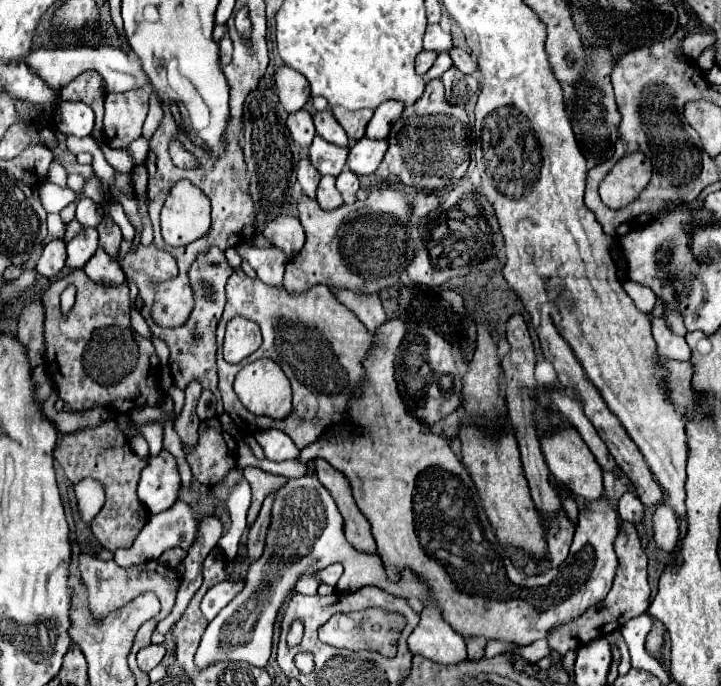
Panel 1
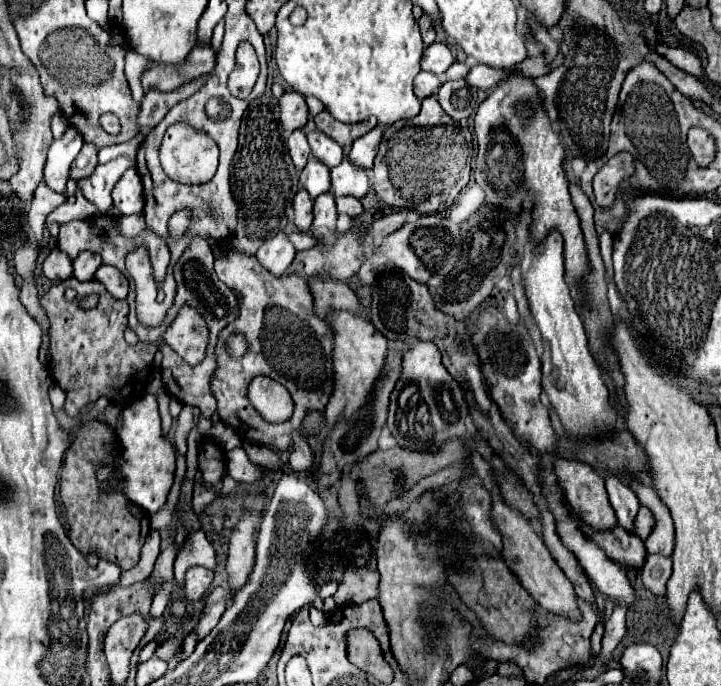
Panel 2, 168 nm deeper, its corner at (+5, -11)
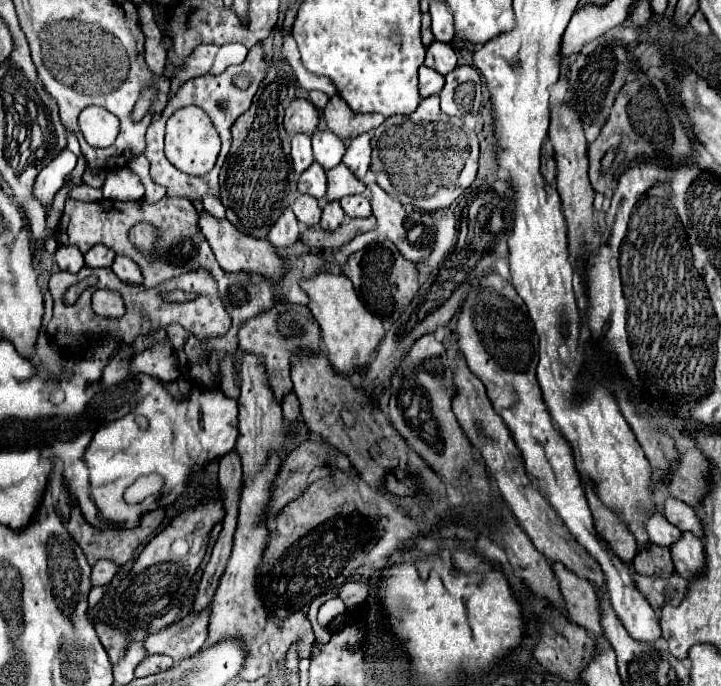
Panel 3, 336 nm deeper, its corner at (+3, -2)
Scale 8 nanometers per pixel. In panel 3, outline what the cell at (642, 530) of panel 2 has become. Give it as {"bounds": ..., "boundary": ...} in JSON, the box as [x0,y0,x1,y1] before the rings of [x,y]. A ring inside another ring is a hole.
{"bounds":[663,497,701,539],"boundary":[[[671,497],[663,505],[663,515],[667,517],[667,521],[677,525],[681,531],[693,531],[693,535],[701,539],[701,519],[697,519],[695,509],[689,507],[687,503]]]}

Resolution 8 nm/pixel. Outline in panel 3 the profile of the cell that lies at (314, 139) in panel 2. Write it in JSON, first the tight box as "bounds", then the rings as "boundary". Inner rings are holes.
{"bounds":[313,131,345,171],"boundary":[[[315,131],[315,135],[313,135],[313,155],[315,155],[315,161],[325,171],[329,171],[329,169],[333,169],[341,163],[343,155],[345,155],[345,145],[331,131]]]}

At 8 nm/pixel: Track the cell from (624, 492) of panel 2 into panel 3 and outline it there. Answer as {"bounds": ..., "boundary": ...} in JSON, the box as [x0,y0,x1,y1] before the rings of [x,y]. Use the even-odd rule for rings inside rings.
{"bounds":[647,513,681,547],"boundary":[[[653,513],[647,521],[647,533],[651,537],[651,541],[655,545],[661,545],[661,547],[671,547],[673,543],[677,543],[677,535],[681,535],[681,531],[671,525],[661,513]]]}

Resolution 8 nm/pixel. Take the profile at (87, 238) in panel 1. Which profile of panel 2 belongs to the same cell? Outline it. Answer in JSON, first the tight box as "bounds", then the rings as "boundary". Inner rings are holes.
{"bounds":[73,252,101,280],"boundary":[[[81,252],[73,260],[73,276],[77,280],[93,280],[95,270],[101,266],[101,258],[95,252]]]}

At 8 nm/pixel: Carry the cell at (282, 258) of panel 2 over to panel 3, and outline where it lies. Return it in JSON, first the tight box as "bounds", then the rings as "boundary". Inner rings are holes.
{"bounds":[269,207,301,247],"boundary":[[[287,207],[275,221],[275,225],[269,233],[269,243],[275,247],[289,247],[299,239],[299,233],[301,233],[301,227],[299,227],[293,211]]]}

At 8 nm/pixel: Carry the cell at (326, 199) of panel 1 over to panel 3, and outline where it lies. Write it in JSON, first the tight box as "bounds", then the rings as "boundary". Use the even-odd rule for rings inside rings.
{"bounds":[319,201,345,231],"boundary":[[[333,201],[333,203],[327,203],[327,205],[325,205],[319,225],[321,225],[321,229],[325,229],[325,231],[333,231],[333,229],[337,229],[337,227],[341,225],[343,217],[345,217],[345,213],[341,211],[341,205],[339,205],[337,201]]]}

